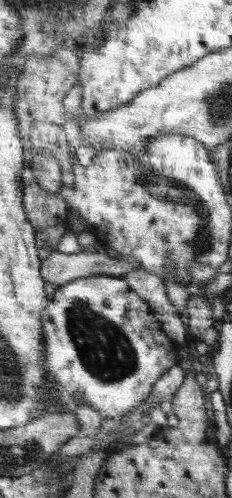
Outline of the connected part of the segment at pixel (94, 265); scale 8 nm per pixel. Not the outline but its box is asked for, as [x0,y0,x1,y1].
[39,250,141,286]

